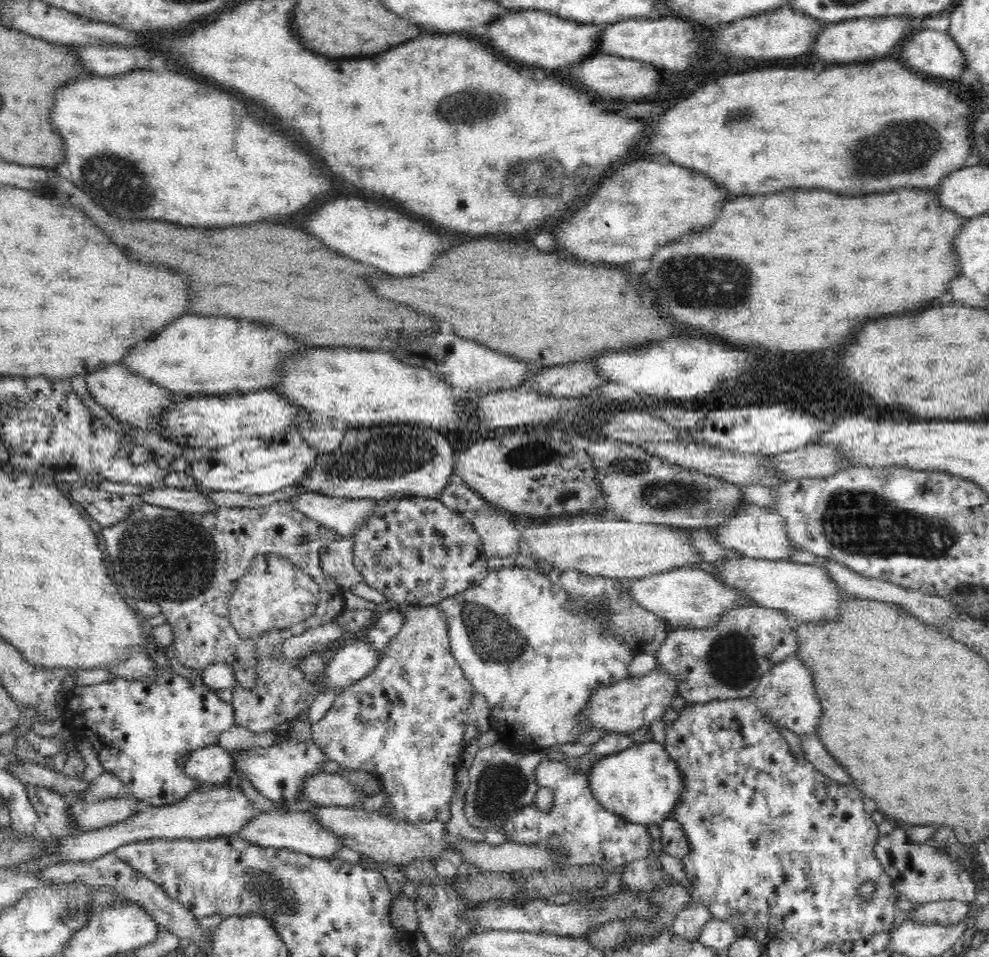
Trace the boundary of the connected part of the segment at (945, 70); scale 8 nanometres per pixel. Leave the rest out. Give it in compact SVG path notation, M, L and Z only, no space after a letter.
M921 30L902 42L902 62L919 74L969 79L968 59L948 31Z

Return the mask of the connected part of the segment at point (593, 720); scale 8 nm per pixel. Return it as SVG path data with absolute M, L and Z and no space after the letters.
M652 669L639 677L630 677L608 687L598 688L598 692L588 702L589 710L585 713L583 722L593 724L593 728L608 732L634 733L642 726L662 722L668 708L674 708L674 700L680 698L680 681L674 673L664 669Z

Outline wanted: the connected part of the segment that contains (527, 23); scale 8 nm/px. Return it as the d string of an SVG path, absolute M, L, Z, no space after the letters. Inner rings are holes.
M513 9L492 22L488 30L490 36L482 37L487 38L487 42L492 40L494 48L512 60L544 68L562 68L599 54L600 36L604 30L606 26L602 24L580 24L544 10Z

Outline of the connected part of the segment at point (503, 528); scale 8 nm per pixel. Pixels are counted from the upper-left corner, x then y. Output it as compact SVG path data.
M476 511L476 514L472 526L480 534L488 558L516 557L520 548L520 532L507 513L503 515L492 512L486 515Z

